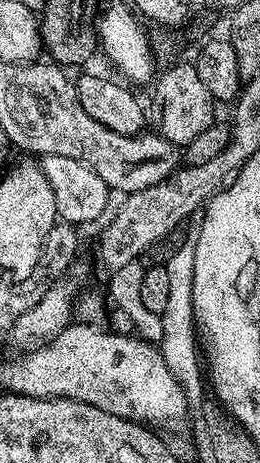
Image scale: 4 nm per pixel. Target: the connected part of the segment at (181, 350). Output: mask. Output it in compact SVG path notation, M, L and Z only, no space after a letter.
M191 225L188 226L188 233L187 233L187 238L186 241L184 242L184 244L182 244L182 247L179 248L178 252L176 252L174 254L173 257L171 257L171 260L167 261L166 263L164 263L164 267L167 269L167 277L169 279L169 299L166 302L166 309L163 311L163 313L161 314L161 320L163 321L163 336L160 337L160 341L157 344L157 346L159 347L160 351L161 351L161 356L163 357L164 361L167 364L167 369L169 369L171 371L171 375L173 377L175 377L175 379L177 381L179 381L180 383L180 387L184 390L184 396L187 397L187 405L189 407L189 410L192 414L200 414L201 409L203 407L204 402L207 400L207 389L205 386L205 389L203 387L203 375L201 373L201 367L199 365L199 357L197 355L197 347L198 347L198 351L199 351L199 345L197 342L197 326L196 326L196 322L193 318L193 293L194 293L194 273L195 273L195 245L198 244L198 237L199 237L199 226L197 225Z

